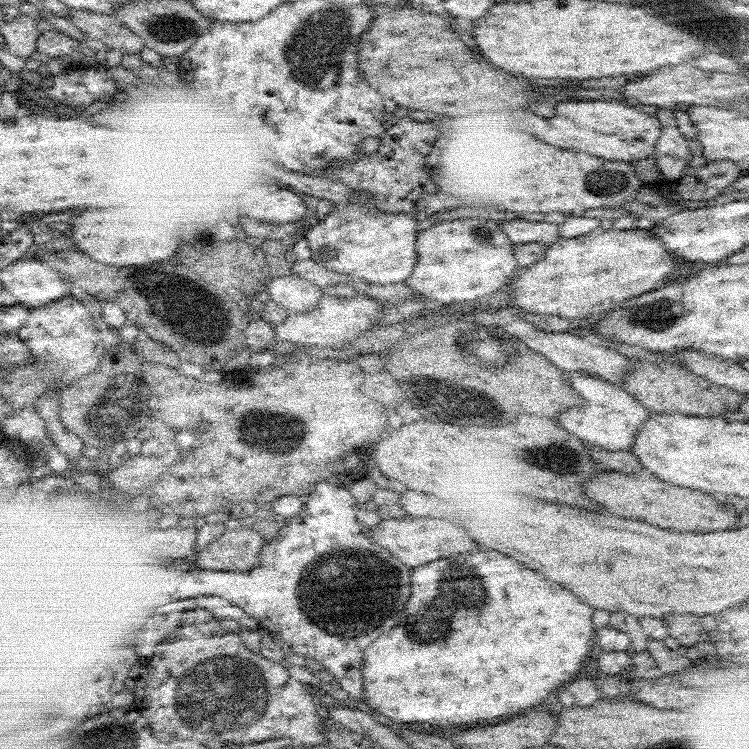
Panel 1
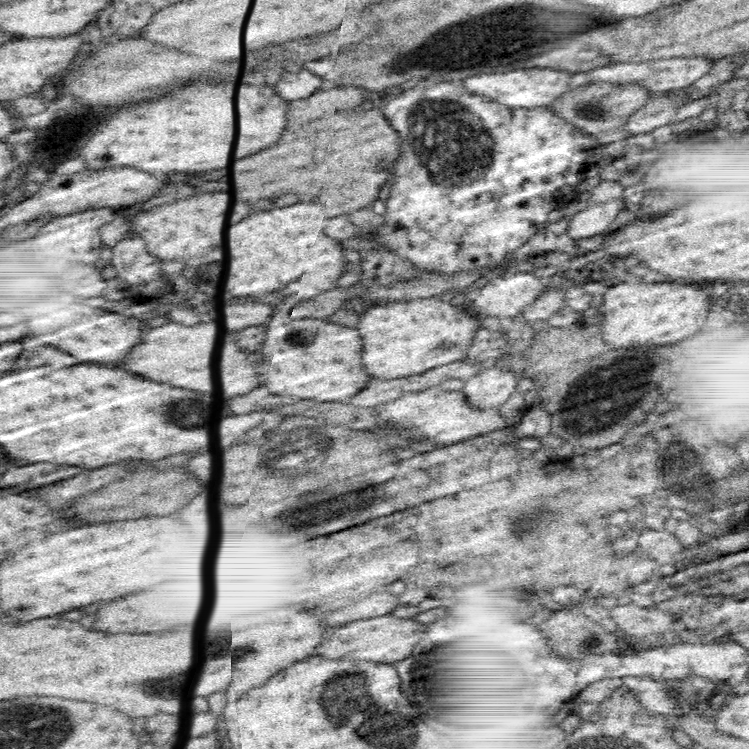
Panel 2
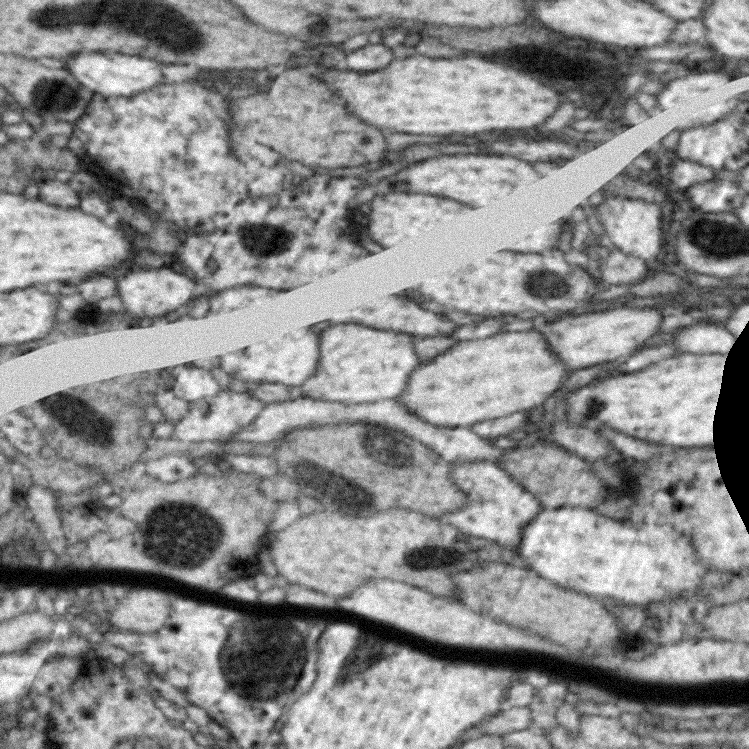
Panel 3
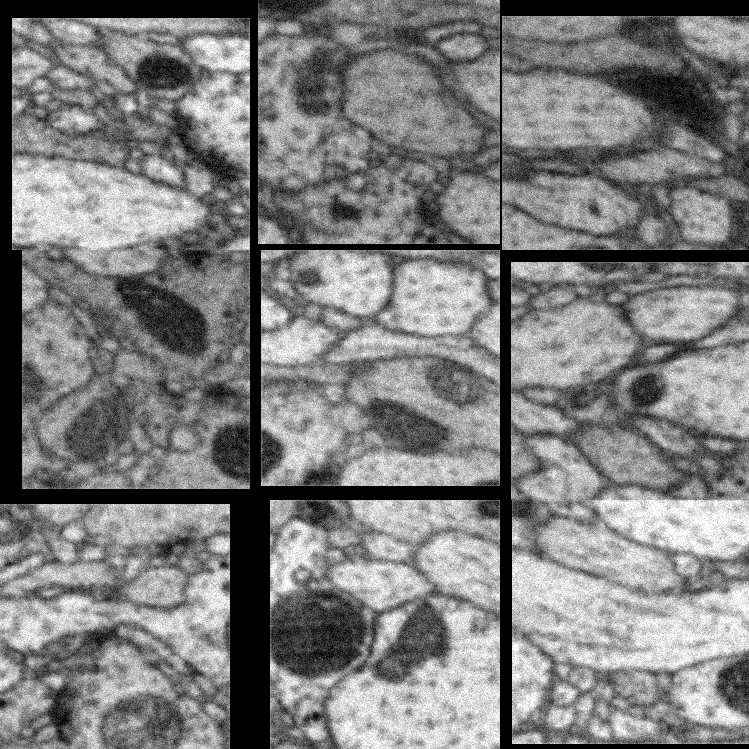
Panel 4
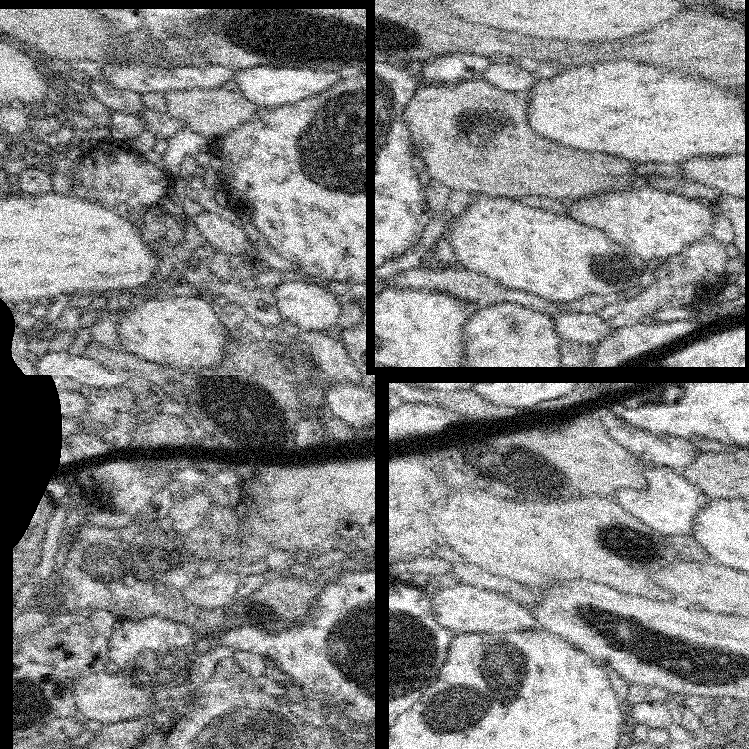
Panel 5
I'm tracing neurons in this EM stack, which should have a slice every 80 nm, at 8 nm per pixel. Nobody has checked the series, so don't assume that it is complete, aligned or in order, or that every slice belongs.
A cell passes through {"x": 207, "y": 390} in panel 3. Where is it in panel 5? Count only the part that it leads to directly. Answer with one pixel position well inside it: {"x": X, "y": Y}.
{"x": 357, "y": 406}

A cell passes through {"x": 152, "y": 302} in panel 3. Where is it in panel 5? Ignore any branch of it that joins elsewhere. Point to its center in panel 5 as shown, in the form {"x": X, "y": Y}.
{"x": 310, "y": 307}

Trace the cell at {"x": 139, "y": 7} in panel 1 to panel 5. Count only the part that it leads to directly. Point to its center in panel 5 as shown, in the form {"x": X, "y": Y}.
{"x": 215, "y": 112}

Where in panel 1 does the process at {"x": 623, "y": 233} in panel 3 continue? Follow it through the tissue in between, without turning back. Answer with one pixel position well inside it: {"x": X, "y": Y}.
{"x": 727, "y": 135}

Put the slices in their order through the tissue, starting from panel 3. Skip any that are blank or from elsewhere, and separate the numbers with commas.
3, 4, 1, 2, 5

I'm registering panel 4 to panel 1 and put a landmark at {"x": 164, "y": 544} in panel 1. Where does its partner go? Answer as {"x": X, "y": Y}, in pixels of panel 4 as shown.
{"x": 98, "y": 575}

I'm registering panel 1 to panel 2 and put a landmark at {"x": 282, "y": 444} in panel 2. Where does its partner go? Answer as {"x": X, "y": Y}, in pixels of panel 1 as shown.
{"x": 510, "y": 339}

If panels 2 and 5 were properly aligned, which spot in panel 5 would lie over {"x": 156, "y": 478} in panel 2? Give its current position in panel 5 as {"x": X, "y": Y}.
{"x": 712, "y": 455}

